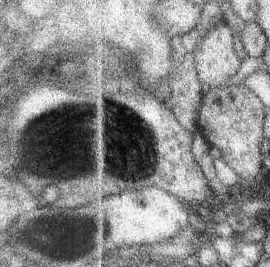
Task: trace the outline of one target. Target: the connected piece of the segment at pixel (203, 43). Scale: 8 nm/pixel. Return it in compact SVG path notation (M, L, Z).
M226 20L215 23L200 41L195 55L199 77L206 91L226 87L228 80L242 68L242 58L236 52L236 38Z

